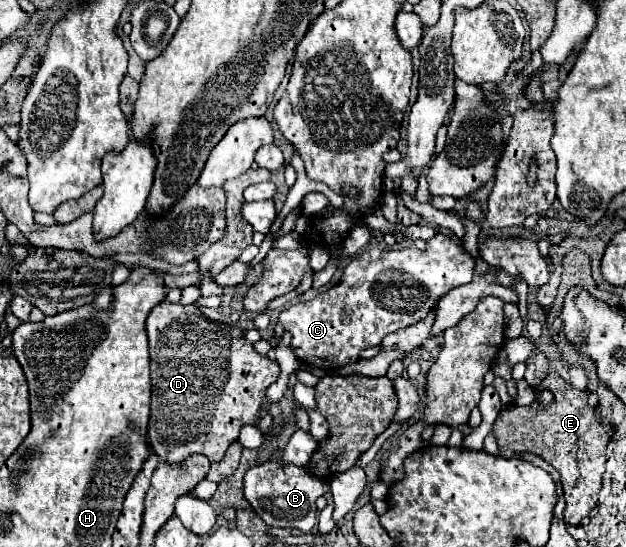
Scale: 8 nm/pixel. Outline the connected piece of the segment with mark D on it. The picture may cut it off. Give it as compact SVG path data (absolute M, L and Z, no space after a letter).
M160 302L146 320L152 360L152 406L148 422L148 442L160 460L180 464L192 454L204 454L210 462L220 462L242 426L258 424L260 410L268 410L266 388L278 380L280 368L268 356L258 354L238 326L208 320L198 306Z

